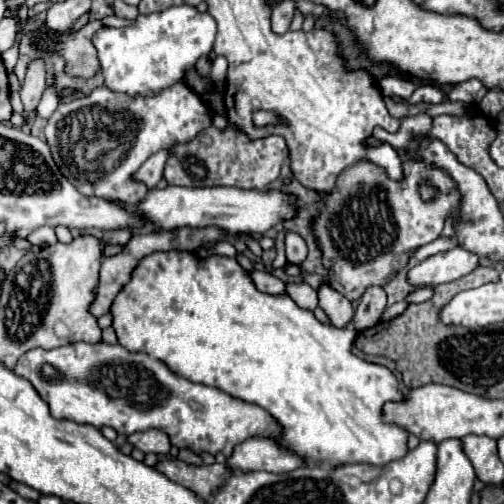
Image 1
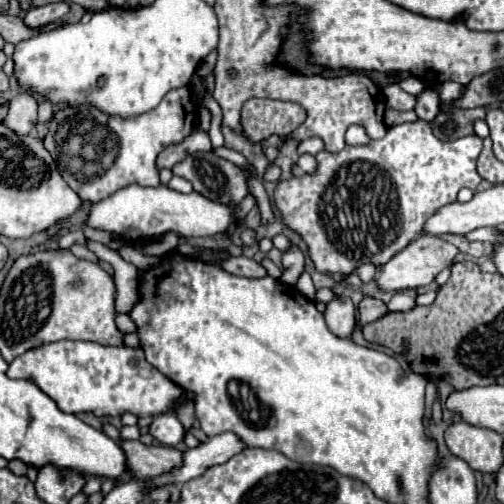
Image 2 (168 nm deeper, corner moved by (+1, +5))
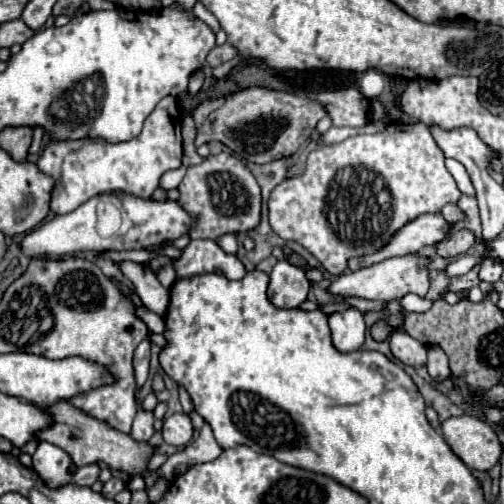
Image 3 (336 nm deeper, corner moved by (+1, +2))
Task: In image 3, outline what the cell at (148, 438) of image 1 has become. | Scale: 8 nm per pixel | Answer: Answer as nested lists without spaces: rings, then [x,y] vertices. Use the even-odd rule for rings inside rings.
[[[173,414],[163,424],[163,438],[171,446],[187,446],[195,436],[191,418],[187,414]]]

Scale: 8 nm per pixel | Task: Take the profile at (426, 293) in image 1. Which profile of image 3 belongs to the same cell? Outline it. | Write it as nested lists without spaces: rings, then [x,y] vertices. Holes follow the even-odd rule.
[[[465,254],[465,256],[461,256],[461,258],[453,260],[453,262],[449,262],[449,266],[447,266],[445,270],[447,270],[449,276],[461,276],[461,274],[467,274],[473,266],[477,266],[477,264],[481,264],[481,262],[483,262],[481,258]]]

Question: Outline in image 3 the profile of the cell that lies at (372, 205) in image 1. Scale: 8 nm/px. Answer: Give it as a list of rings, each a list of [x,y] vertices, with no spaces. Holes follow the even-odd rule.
[[[423,122],[417,124],[389,124],[377,134],[359,134],[337,144],[323,144],[309,152],[301,176],[287,178],[269,198],[269,224],[283,240],[295,240],[305,246],[329,274],[341,274],[347,260],[379,250],[405,222],[417,214],[439,212],[445,204],[457,202],[461,190],[445,168],[445,156],[439,150],[433,134]]]

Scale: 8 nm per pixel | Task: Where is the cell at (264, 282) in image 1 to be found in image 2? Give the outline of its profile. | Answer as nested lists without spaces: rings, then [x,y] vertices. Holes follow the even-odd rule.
[[[231,257],[225,261],[217,261],[217,265],[221,265],[225,271],[233,273],[233,275],[241,275],[241,277],[251,277],[251,279],[261,279],[267,275],[265,267],[261,263],[257,263],[255,259],[249,257]]]

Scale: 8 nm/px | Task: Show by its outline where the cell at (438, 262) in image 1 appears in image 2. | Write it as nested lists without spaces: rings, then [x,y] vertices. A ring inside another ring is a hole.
[[[421,235],[421,239],[415,239],[401,255],[395,255],[385,267],[377,269],[377,285],[381,291],[399,291],[399,289],[417,289],[423,285],[433,283],[433,279],[452,265],[459,250],[447,241],[443,241],[437,235]]]

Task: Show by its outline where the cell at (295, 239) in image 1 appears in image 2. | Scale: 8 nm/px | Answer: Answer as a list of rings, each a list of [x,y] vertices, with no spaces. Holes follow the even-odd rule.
[[[291,245],[285,253],[283,253],[283,283],[295,285],[301,271],[303,271],[303,263],[305,263],[305,255],[301,253],[301,249],[297,245]]]

